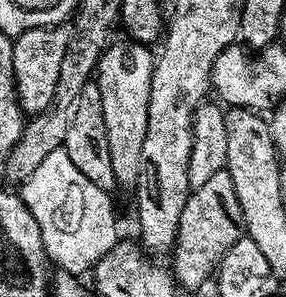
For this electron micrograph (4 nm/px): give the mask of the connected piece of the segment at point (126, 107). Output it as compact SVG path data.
M130 39L112 40L101 55L97 80L101 107L105 111L105 135L109 135L109 163L113 163L116 186L134 187L139 182L145 127L149 127L149 87L156 58L148 46Z

